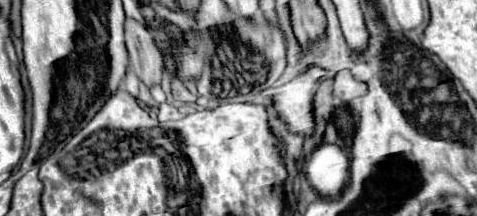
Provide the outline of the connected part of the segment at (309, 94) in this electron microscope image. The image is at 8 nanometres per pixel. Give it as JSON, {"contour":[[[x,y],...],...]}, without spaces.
{"contour":[[[311,67],[305,75],[289,81],[287,85],[271,89],[271,97],[275,101],[275,107],[279,115],[291,125],[295,133],[309,135],[313,131],[313,91],[315,81],[323,77],[325,71],[319,67]]]}

